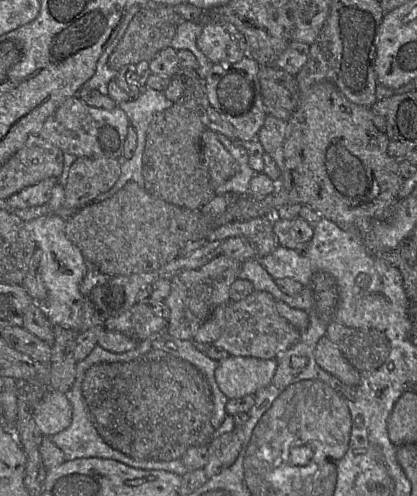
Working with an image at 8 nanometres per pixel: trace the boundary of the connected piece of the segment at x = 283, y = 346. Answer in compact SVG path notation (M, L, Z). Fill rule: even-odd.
M263 291L253 292L240 301L226 304L225 326L220 337L211 345L226 351L231 356L275 359L275 357L297 344L301 332L280 316L275 298Z

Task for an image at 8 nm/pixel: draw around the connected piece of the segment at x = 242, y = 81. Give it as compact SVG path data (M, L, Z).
M229 73L218 84L217 97L227 112L232 115L241 115L253 100L253 90L244 77Z

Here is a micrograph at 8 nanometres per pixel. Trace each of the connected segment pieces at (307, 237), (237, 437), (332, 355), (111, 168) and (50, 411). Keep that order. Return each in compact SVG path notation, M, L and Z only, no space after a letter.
M301 217L292 220L275 218L273 232L279 246L295 250L312 240L314 228Z
M240 429L213 438L208 447L209 460L203 469L210 479L229 468L236 461L242 448Z
M327 335L317 343L315 360L320 368L348 386L357 386L361 379L360 372L352 366L337 346Z
M77 157L64 186L63 207L80 209L110 190L120 176L121 162L119 158Z
M48 390L34 407L33 418L41 434L51 437L70 426L71 403L65 393Z

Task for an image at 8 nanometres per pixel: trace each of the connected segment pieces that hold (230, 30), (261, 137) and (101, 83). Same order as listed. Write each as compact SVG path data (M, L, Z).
M232 23L204 24L196 45L214 64L233 64L246 56L245 38Z
M267 115L257 137L265 153L275 161L281 172L281 176L285 168L284 140L286 136L286 125L287 123L284 120Z
M133 5L129 8L115 39L100 56L97 62L95 73L88 81L83 84L82 89L96 90L103 95L108 95L108 84L116 77L117 74L117 71L112 70L108 66L108 58L121 42L130 21L132 20L133 16L141 9L141 7L141 5Z

